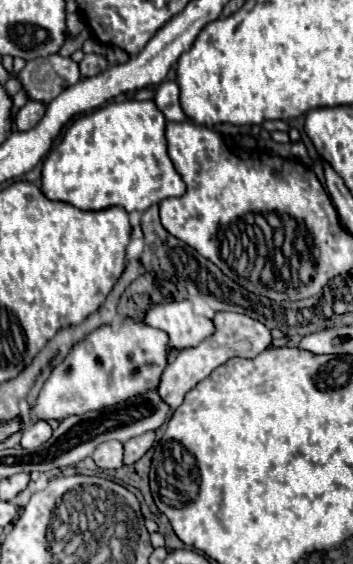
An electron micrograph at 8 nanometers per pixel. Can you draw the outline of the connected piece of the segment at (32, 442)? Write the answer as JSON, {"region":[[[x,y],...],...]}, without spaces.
{"region":[[[36,420],[32,426],[28,426],[22,434],[22,446],[24,448],[38,448],[44,442],[48,442],[52,436],[52,428],[46,420]]]}

